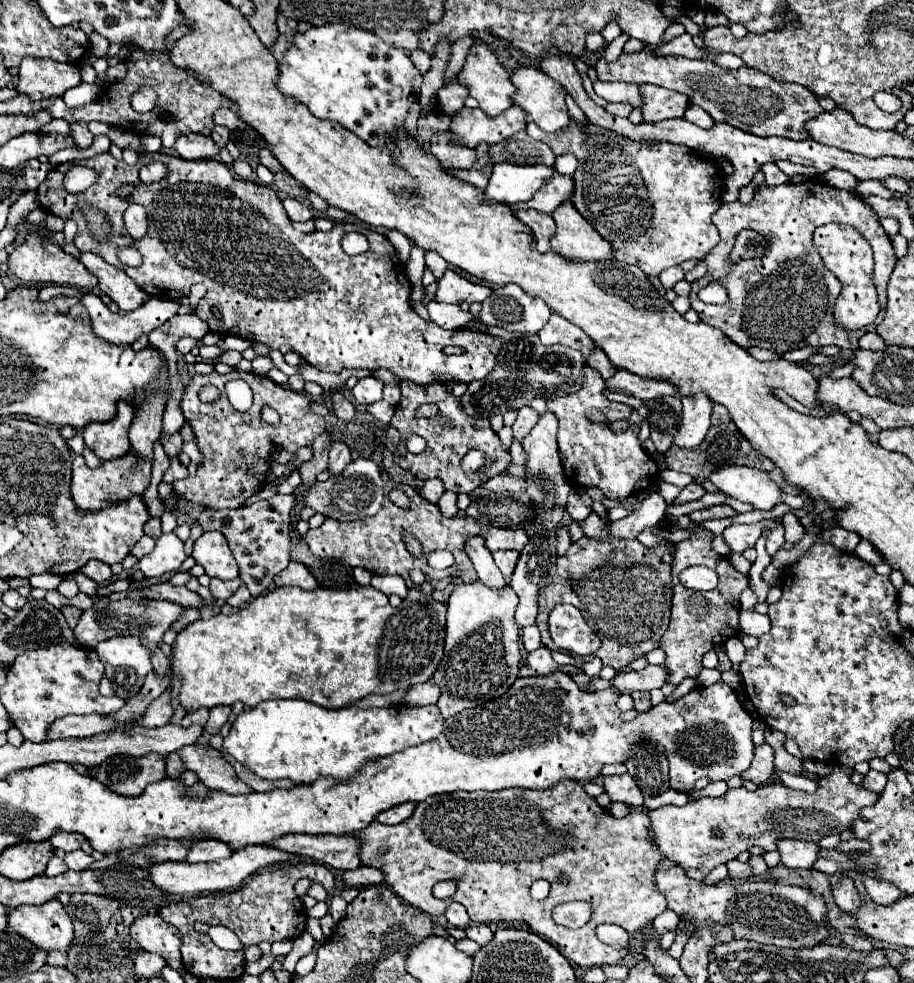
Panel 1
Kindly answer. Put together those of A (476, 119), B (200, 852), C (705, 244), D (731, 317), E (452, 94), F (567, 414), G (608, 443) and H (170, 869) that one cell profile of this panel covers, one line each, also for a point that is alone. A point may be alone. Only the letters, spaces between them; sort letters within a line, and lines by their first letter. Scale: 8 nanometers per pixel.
A
B
C
D
E
F G
H

